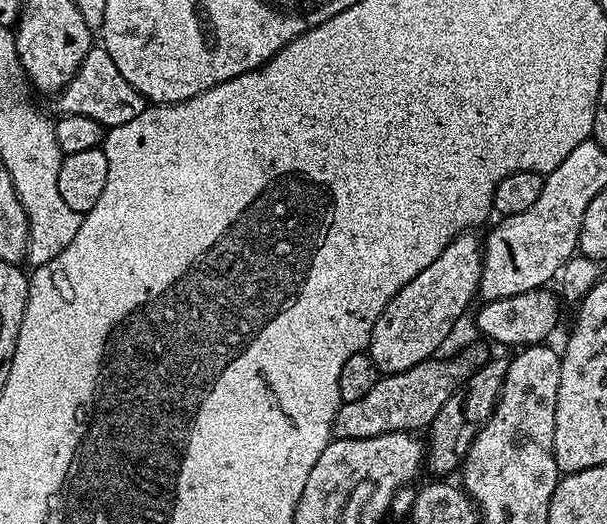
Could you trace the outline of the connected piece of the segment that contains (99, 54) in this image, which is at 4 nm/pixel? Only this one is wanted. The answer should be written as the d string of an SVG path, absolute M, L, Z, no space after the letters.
M92 45L85 61L81 61L81 69L77 69L69 85L58 92L59 111L65 115L93 117L105 129L125 125L125 121L133 121L133 117L148 110L149 104L125 77L121 77L117 65L113 65L113 57L101 45Z

